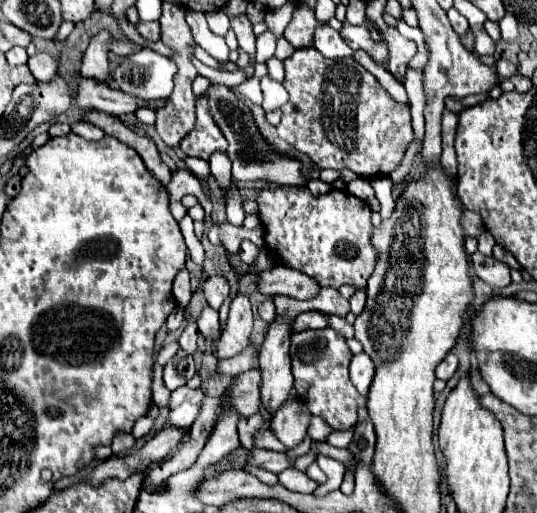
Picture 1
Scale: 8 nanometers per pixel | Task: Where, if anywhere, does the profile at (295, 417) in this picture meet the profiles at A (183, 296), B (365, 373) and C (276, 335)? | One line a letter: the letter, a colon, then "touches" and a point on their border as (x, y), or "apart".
A: apart
B: apart
C: touches (281, 406)

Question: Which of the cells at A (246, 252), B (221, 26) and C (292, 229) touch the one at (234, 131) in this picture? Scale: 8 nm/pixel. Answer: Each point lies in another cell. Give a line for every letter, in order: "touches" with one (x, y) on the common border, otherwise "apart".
A: apart
B: apart
C: touches (293, 185)

